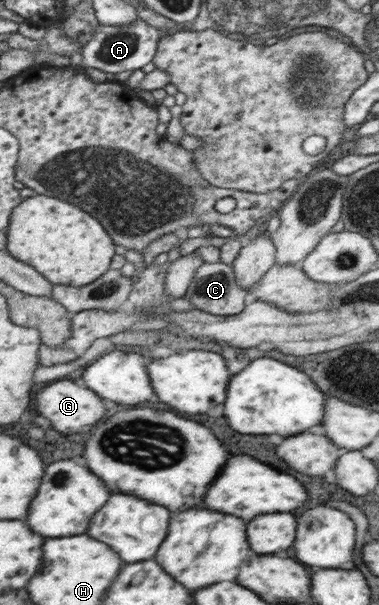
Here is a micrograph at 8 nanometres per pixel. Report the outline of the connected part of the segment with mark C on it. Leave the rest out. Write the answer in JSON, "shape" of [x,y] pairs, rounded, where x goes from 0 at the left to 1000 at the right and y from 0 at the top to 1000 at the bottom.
{"shape":[[[583,431],[541,435],[515,451],[512,468],[488,484],[512,509],[559,521],[623,521],[641,512],[649,478],[628,471],[615,438]]]}

